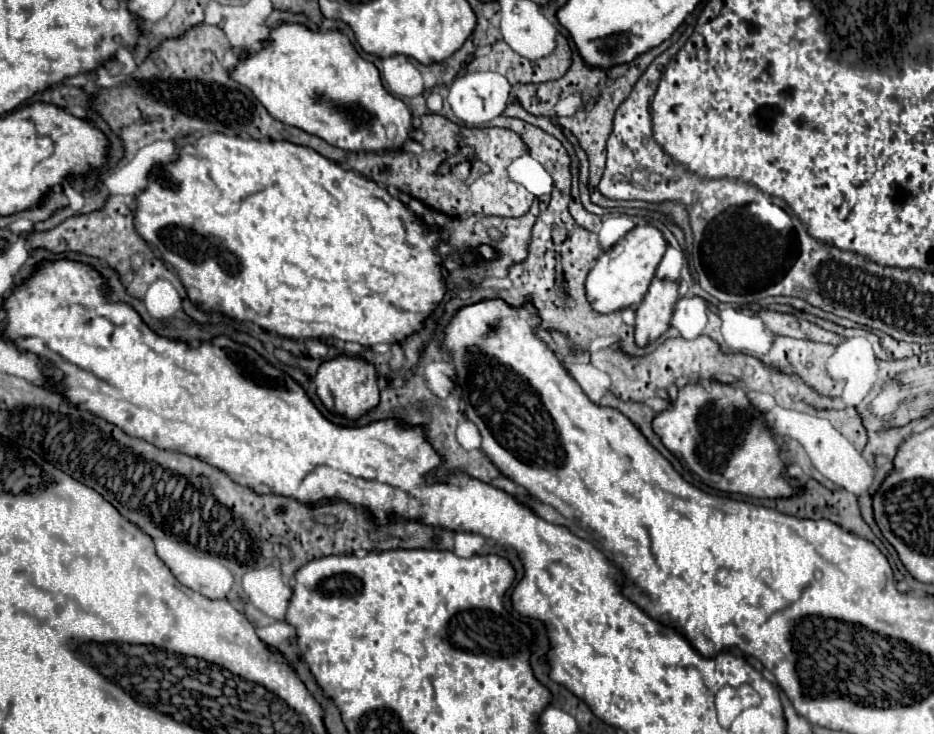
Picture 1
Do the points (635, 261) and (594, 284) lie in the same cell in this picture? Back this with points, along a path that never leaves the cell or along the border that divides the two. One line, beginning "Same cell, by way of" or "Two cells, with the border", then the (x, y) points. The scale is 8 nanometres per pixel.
Same cell, by way of (631, 265)

